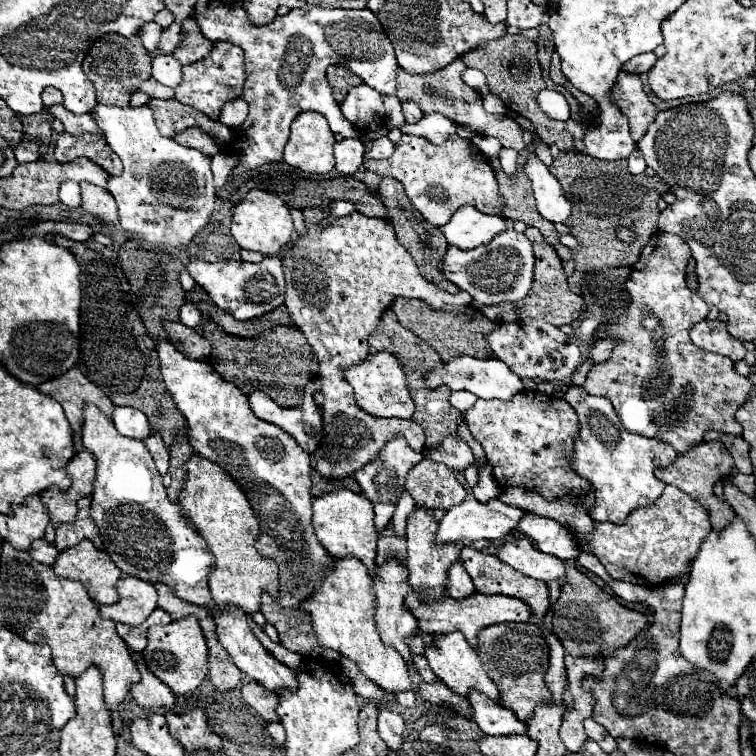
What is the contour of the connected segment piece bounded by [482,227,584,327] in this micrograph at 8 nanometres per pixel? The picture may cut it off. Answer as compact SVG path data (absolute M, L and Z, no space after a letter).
M526 227L524 235L532 241L534 257L536 257L534 281L532 281L532 289L530 289L528 297L518 303L500 303L498 307L488 307L482 313L494 323L512 323L512 321L522 321L522 319L544 319L556 327L570 325L584 311L584 299L570 289L562 261L560 261L556 249L552 249L552 245L548 245L548 241L544 241L542 233L536 227Z

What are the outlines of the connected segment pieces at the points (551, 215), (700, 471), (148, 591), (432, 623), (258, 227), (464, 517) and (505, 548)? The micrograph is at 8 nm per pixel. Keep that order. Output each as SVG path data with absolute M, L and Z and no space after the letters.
M536 155L526 161L526 173L534 185L538 212L553 223L564 223L570 217L570 201L564 197L559 181Z
M712 441L712 443L700 443L698 447L690 449L686 455L678 455L676 463L670 465L670 467L666 467L666 469L656 471L656 477L660 481L664 481L666 485L676 485L678 489L682 489L684 493L688 493L690 497L694 497L698 503L702 503L708 509L708 513L710 513L712 529L718 531L718 529L726 527L736 517L734 509L726 501L722 501L722 499L718 499L714 495L716 481L722 481L730 473L734 473L732 455L728 453L728 449L724 449L724 445L720 441Z
M122 577L116 583L116 589L120 601L114 605L100 607L100 617L128 625L140 625L156 609L158 595L152 583L146 583L136 577Z
M410 593L404 599L404 605L418 619L418 625L420 625L422 633L444 635L444 633L460 631L460 633L466 635L466 639L472 645L474 645L474 639L476 639L476 635L478 635L480 629L484 629L488 625L502 623L502 621L528 621L530 613L532 613L532 609L528 607L528 603L518 601L514 597L508 597L508 595L482 595L482 593L476 593L476 595L466 597L462 601L454 601L452 597L444 597L444 599L432 601L432 603L420 603L418 597L414 593Z
M262 189L250 191L232 211L230 233L242 249L260 251L264 255L276 255L286 243L290 243L292 231L294 227L292 227L292 215L288 205L278 195L266 193Z
M468 493L468 499L456 507L450 507L446 511L446 515L442 517L442 521L438 523L438 531L434 537L434 545L440 547L444 543L456 543L462 545L464 539L468 541L480 541L480 539L502 539L504 535L508 535L510 531L516 531L516 523L522 519L524 511L510 507L506 503L502 503L500 499L492 499L488 503L478 503L472 493Z
M526 537L502 545L498 551L498 557L510 567L514 567L516 571L532 579L540 579L546 583L558 581L560 585L564 583L564 573L566 573L564 561L550 557L546 553L540 553L538 549L532 547L532 543Z

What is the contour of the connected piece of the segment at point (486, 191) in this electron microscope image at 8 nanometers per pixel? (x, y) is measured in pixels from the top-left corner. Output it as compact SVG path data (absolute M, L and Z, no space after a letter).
M402 135L400 145L396 145L396 151L390 159L364 159L364 167L378 173L380 177L398 179L404 185L404 191L412 205L424 215L428 223L436 227L446 225L450 215L462 205L472 205L486 215L502 215L504 205L494 169L476 145L458 135L452 135L440 147L428 143L422 137Z

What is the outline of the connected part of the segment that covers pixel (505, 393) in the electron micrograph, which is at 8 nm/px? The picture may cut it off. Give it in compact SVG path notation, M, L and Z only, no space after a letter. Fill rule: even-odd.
M456 357L450 363L446 363L442 369L434 369L426 373L426 385L438 387L440 383L446 383L452 391L466 389L482 399L510 399L518 391L522 391L522 379L512 373L500 359L472 359L472 357Z

